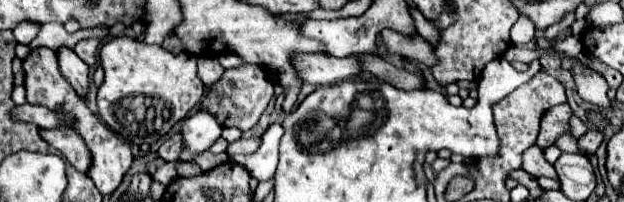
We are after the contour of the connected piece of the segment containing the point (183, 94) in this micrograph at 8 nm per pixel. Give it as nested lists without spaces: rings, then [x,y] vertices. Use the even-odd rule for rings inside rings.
[[[123,36],[123,38],[109,40],[101,48],[99,62],[105,70],[105,80],[97,92],[97,106],[99,106],[99,116],[111,130],[115,130],[115,126],[117,126],[111,104],[119,102],[121,98],[137,96],[137,94],[163,98],[171,108],[171,116],[166,123],[171,127],[175,122],[189,116],[189,112],[199,104],[199,100],[205,94],[205,86],[197,76],[195,56],[189,56],[183,52],[175,56],[175,54],[163,50],[161,46],[147,46],[139,40]]]

